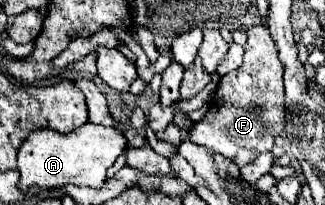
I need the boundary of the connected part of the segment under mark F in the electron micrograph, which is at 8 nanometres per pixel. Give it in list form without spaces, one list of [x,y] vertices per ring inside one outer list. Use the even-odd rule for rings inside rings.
[[[250,26],[248,28],[248,42],[244,46],[244,62],[234,72],[220,78],[214,102],[206,116],[196,122],[196,128],[192,128],[190,138],[194,144],[202,144],[212,152],[218,152],[226,158],[232,158],[240,168],[250,164],[258,154],[270,152],[274,146],[274,138],[282,134],[286,124],[286,106],[284,106],[284,84],[282,84],[282,62],[278,60],[278,52],[274,46],[274,40],[266,26]]]

